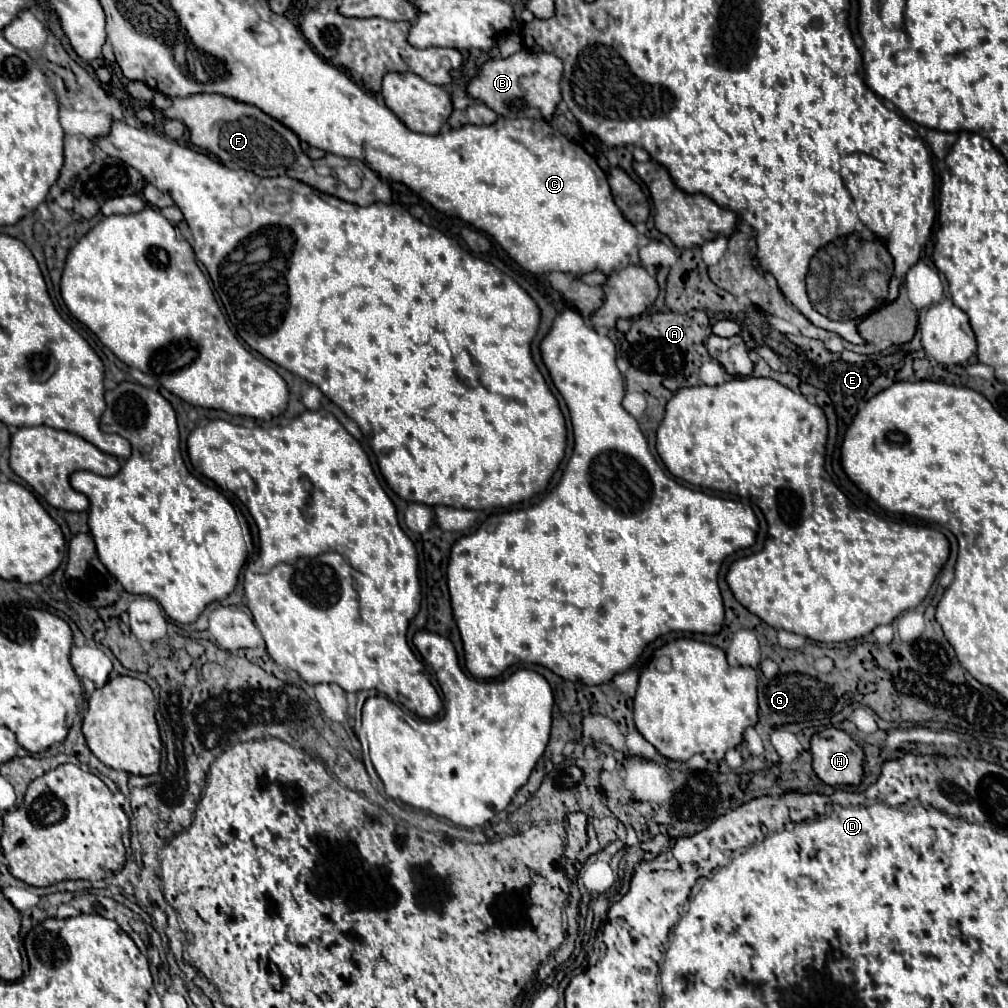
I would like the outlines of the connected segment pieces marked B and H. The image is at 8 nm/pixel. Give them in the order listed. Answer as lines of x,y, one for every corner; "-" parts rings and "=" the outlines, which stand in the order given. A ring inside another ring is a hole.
519,50
507,58
489,58
481,70
469,78
465,90
475,100
487,104
491,110
495,110
503,118
543,118
551,120
557,102
561,100
561,60
557,56
547,52
529,52
-
529,92
531,92
531,104
529,104
=
825,728
813,734
811,754
813,754
813,770
825,784
857,786
865,776
863,770
865,752
843,730

